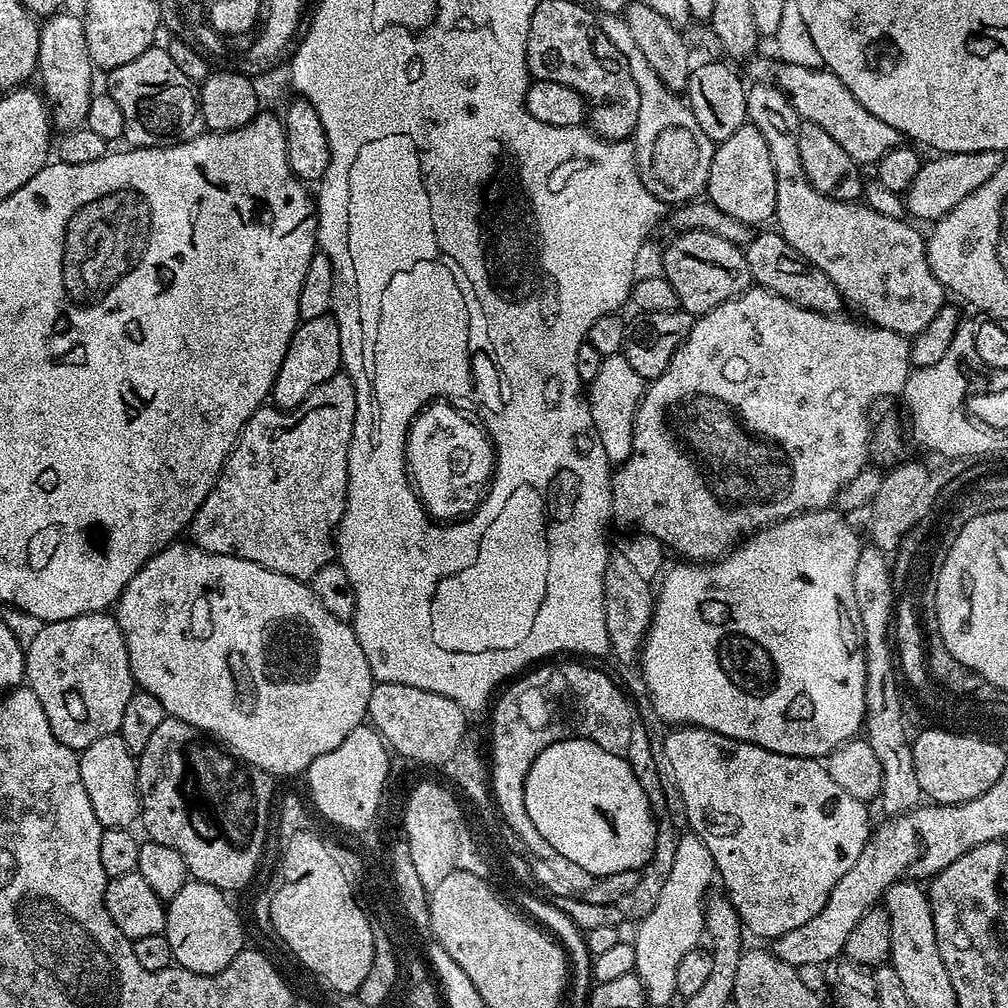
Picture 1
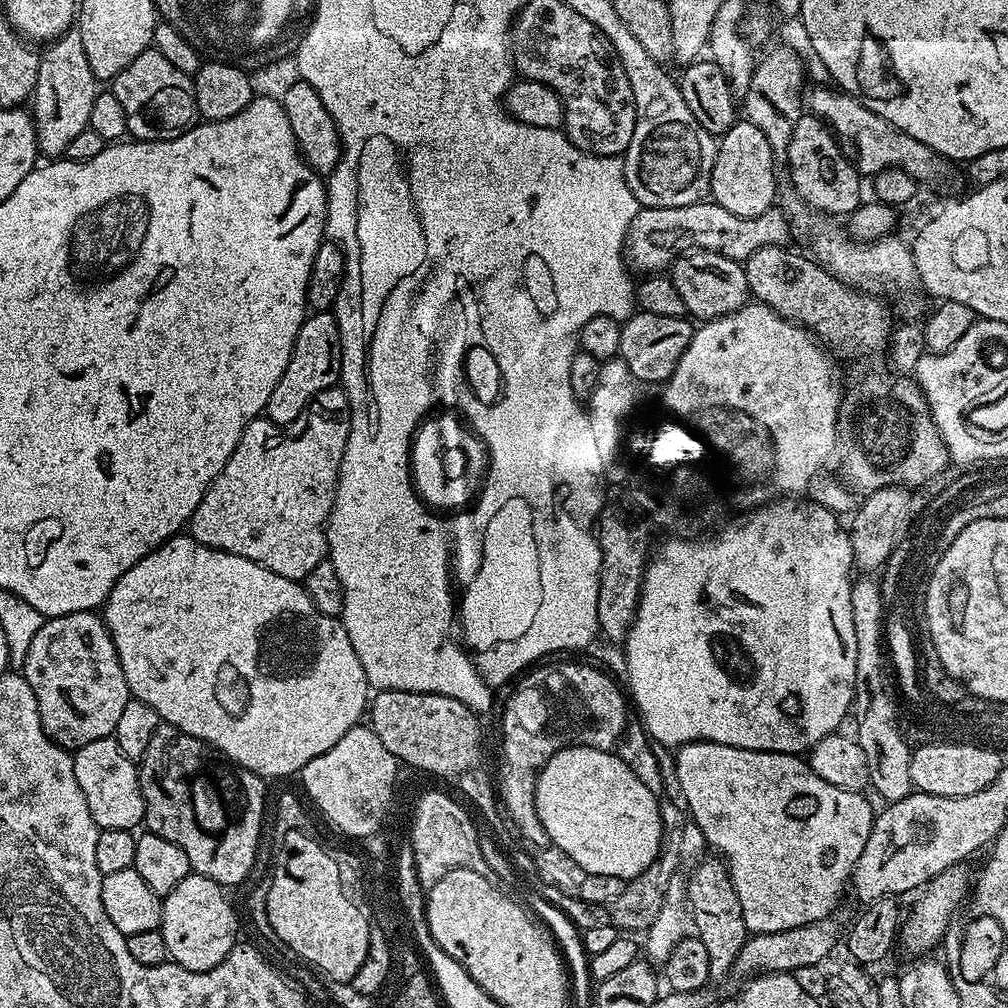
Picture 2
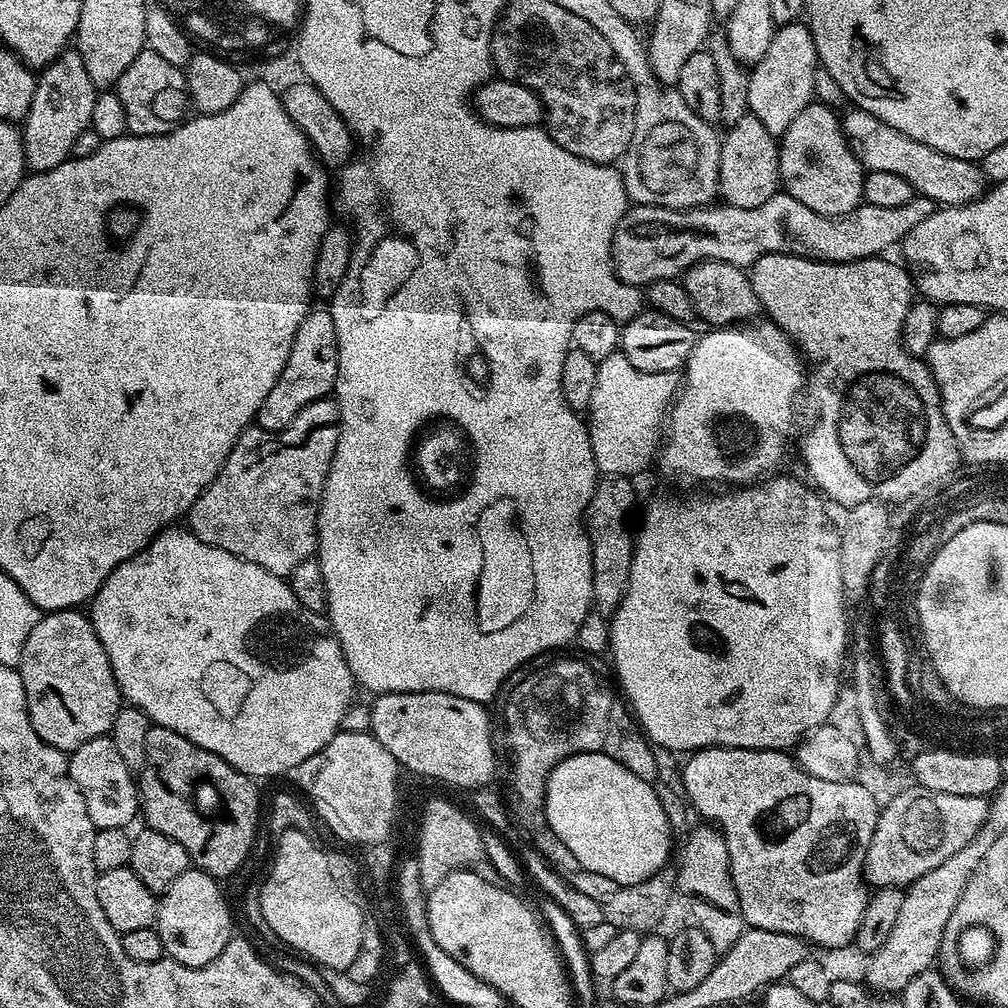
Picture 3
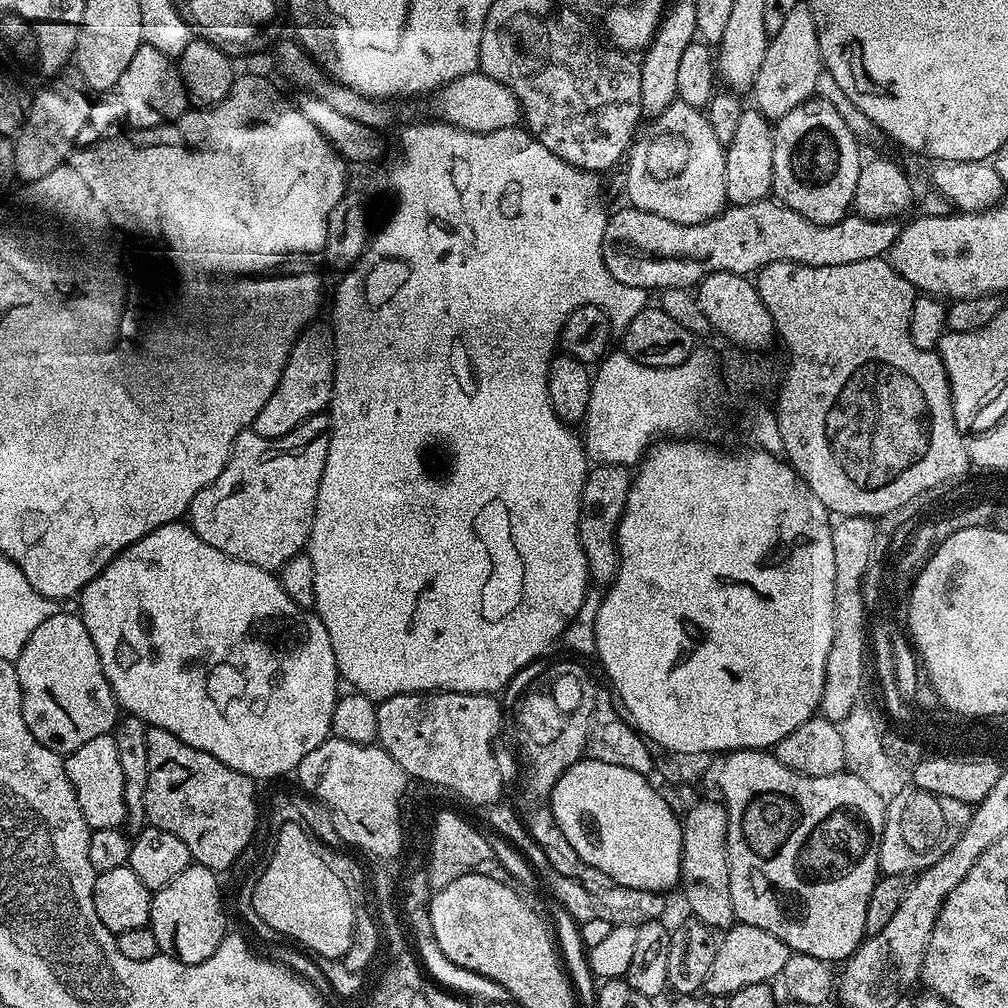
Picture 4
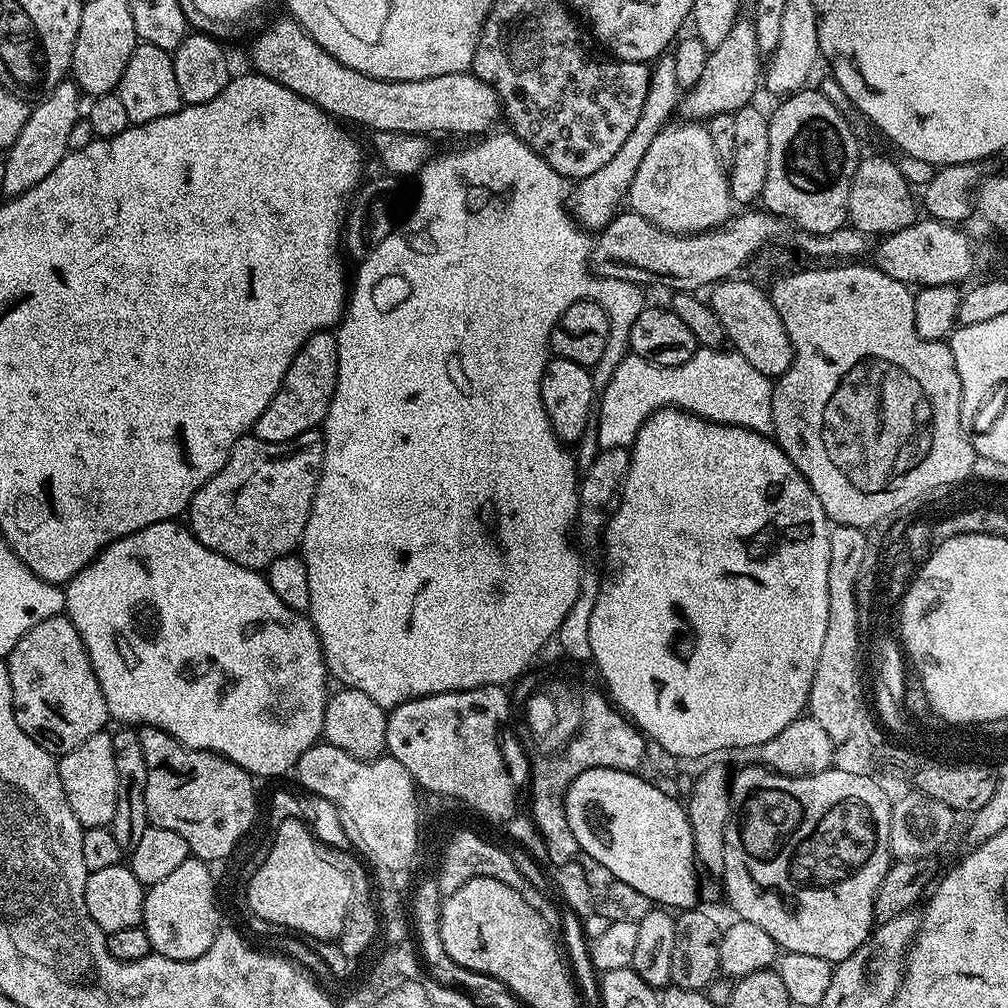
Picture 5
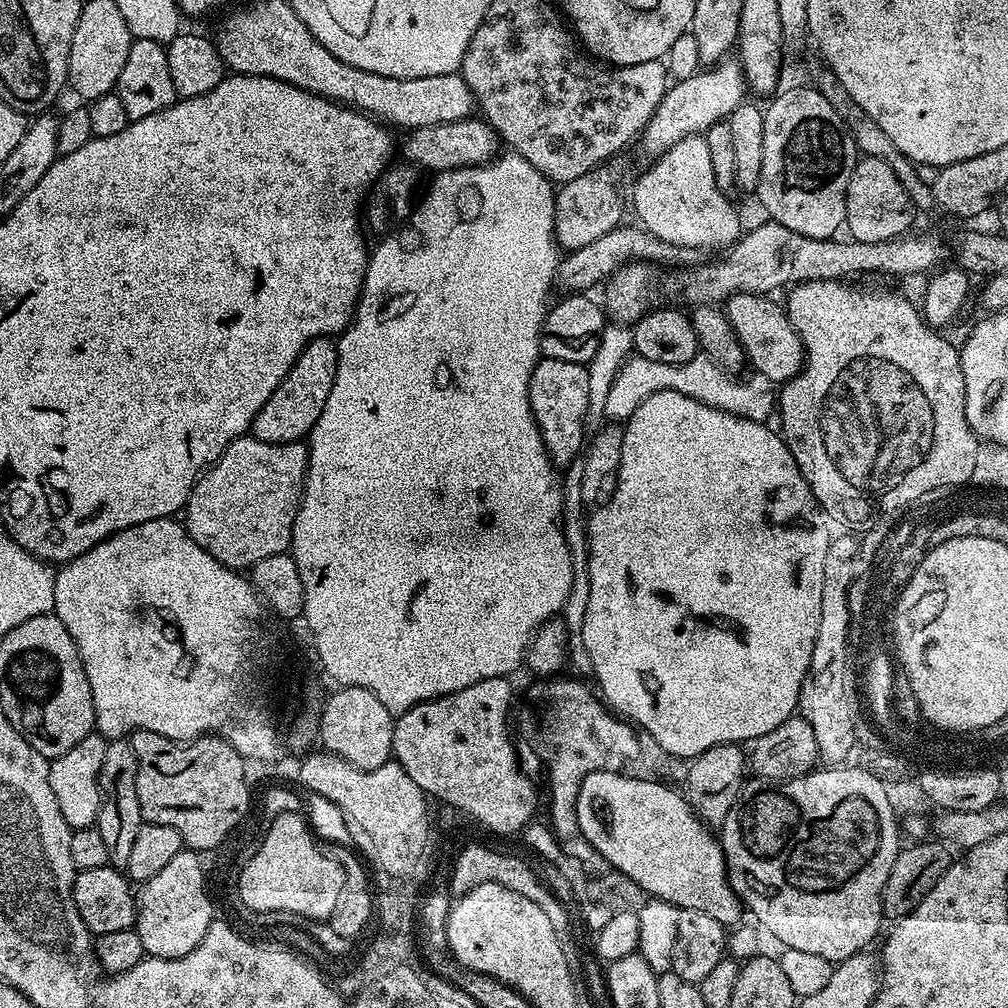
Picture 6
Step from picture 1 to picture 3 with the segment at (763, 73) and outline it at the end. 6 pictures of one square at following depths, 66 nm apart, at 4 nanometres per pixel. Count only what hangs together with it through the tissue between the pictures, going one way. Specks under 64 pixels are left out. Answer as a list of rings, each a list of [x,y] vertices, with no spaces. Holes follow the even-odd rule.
[[[855,106],[848,109],[849,112],[844,112],[842,116],[844,137],[861,168],[868,172],[898,174],[898,178],[906,178],[915,195],[932,199],[936,206],[957,208],[963,204],[971,204],[985,191],[986,177],[983,167],[978,166],[977,161],[942,154],[922,142],[914,142],[914,138],[902,134],[902,130],[886,126],[882,118],[866,110]]]

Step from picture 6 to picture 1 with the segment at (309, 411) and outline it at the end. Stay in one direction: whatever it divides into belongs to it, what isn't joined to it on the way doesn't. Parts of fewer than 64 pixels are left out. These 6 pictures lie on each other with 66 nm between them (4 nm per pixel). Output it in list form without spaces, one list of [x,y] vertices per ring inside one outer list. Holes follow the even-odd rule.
[[[327,314],[318,318],[301,320],[296,326],[296,333],[290,338],[290,346],[286,350],[286,358],[282,358],[282,366],[278,370],[278,378],[272,387],[271,403],[281,410],[297,408],[322,382],[326,382],[341,371],[342,338],[340,327],[335,316]]]

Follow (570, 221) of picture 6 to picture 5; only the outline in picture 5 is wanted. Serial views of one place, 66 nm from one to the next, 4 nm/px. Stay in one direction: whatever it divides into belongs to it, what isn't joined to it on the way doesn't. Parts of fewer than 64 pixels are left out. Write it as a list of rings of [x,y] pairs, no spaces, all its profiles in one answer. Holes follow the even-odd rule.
[[[671,54],[660,56],[651,65],[650,71],[652,77],[650,86],[646,90],[646,102],[642,106],[642,114],[638,114],[638,122],[634,122],[634,130],[626,134],[626,142],[622,142],[618,154],[614,154],[614,158],[610,158],[606,166],[594,170],[594,174],[577,181],[571,193],[570,211],[573,219],[587,231],[600,231],[619,213],[634,182],[634,174],[638,174],[638,165],[642,162],[646,150],[650,148],[650,142],[654,142],[654,138],[664,129],[665,124],[673,119],[682,99],[682,90],[678,86],[678,77],[674,74],[674,58]]]

